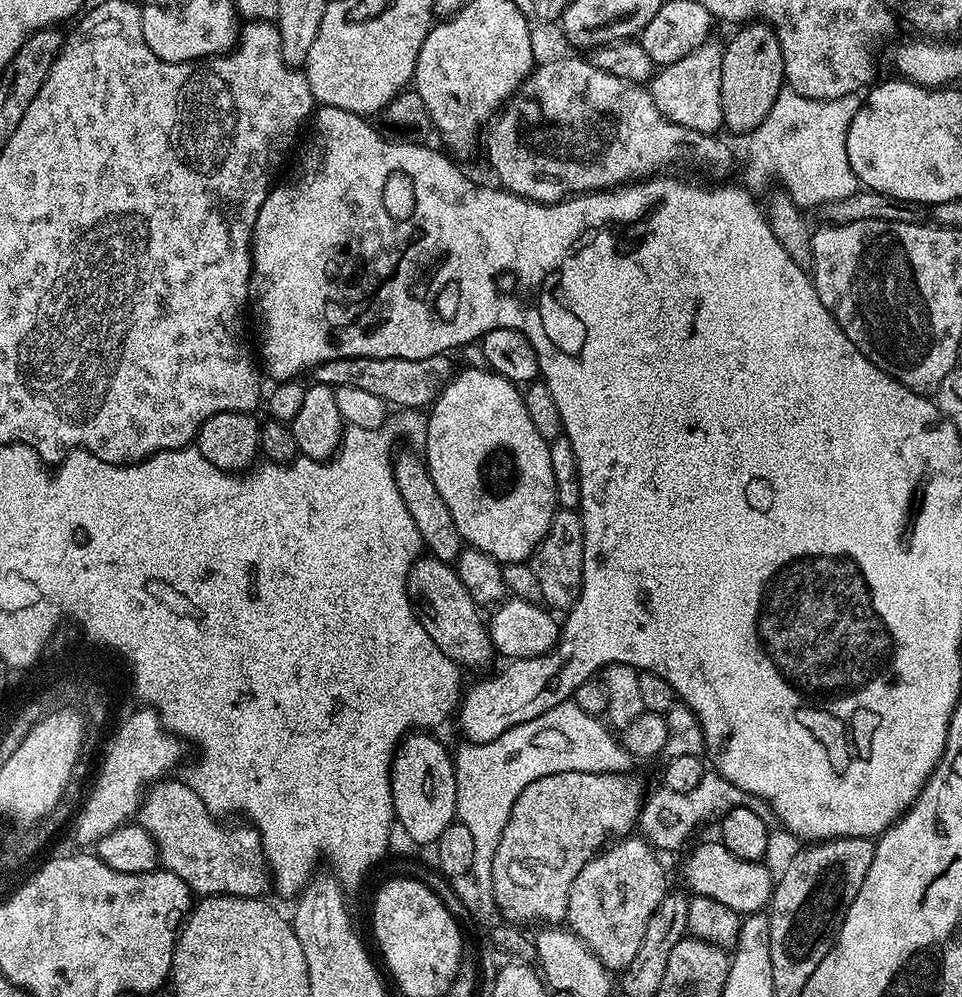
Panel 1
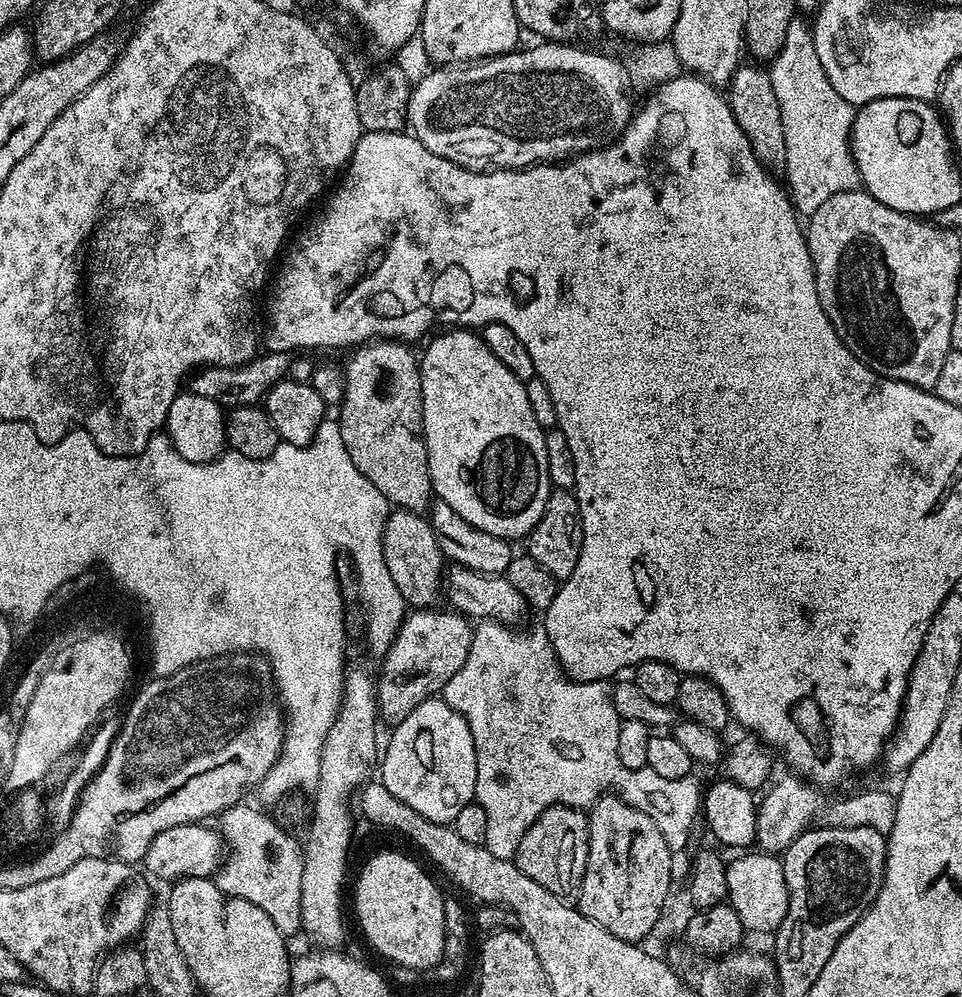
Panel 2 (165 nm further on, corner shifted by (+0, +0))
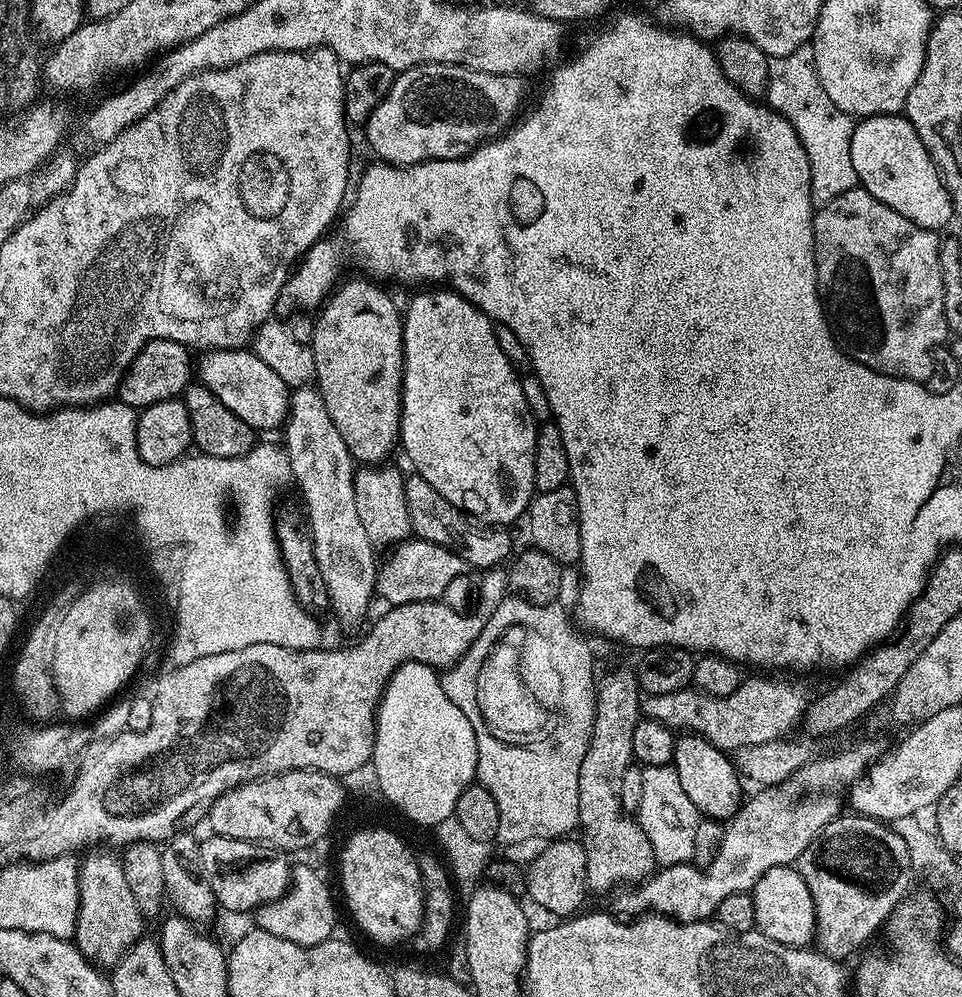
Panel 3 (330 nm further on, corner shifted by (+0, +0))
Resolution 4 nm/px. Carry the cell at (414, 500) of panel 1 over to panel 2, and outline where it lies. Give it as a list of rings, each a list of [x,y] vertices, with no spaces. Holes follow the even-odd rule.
[[[373,340],[369,343],[359,345],[351,353],[352,357],[348,360],[348,365],[343,365],[344,373],[344,400],[338,405],[338,419],[340,421],[340,433],[342,434],[342,442],[346,446],[346,454],[350,454],[350,462],[354,462],[354,466],[358,466],[358,470],[368,481],[374,486],[378,486],[378,490],[388,500],[389,505],[395,506],[397,509],[406,512],[427,513],[430,505],[434,500],[432,491],[432,479],[428,473],[428,455],[426,454],[426,446],[424,445],[424,423],[422,422],[422,382],[420,381],[420,366],[418,363],[417,353],[412,353],[407,343],[393,342],[391,340]]]

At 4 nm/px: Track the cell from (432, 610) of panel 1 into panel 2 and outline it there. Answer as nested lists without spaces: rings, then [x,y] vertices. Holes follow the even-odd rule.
[[[389,511],[382,534],[382,554],[386,558],[386,570],[390,570],[390,578],[394,578],[394,586],[398,586],[398,594],[402,594],[409,609],[431,608],[439,596],[441,599],[446,561],[440,552],[438,538],[434,538],[434,530],[421,513]]]

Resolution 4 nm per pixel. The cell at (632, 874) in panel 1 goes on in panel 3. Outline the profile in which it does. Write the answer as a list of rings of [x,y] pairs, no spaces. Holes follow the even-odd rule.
[[[631,667],[616,668],[599,677],[592,737],[578,774],[578,832],[586,850],[586,878],[593,893],[608,894],[621,886],[635,886],[658,868],[650,838],[622,806],[622,777],[634,764],[632,739],[634,726],[642,718],[641,699],[640,685]]]

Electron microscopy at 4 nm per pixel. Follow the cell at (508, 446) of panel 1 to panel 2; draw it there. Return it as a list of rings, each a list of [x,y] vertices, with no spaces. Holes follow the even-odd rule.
[[[444,330],[441,336],[436,336],[428,344],[424,356],[419,357],[420,381],[422,382],[422,422],[424,423],[424,445],[428,455],[428,473],[432,479],[432,491],[439,499],[450,506],[470,526],[478,526],[478,530],[486,530],[486,534],[494,534],[498,538],[509,542],[516,542],[516,539],[527,537],[538,518],[542,518],[542,510],[546,506],[546,498],[550,491],[548,482],[548,467],[546,466],[546,442],[544,441],[545,429],[540,428],[534,413],[530,408],[530,401],[525,390],[525,381],[514,378],[498,358],[486,346],[483,335],[472,330]]]

